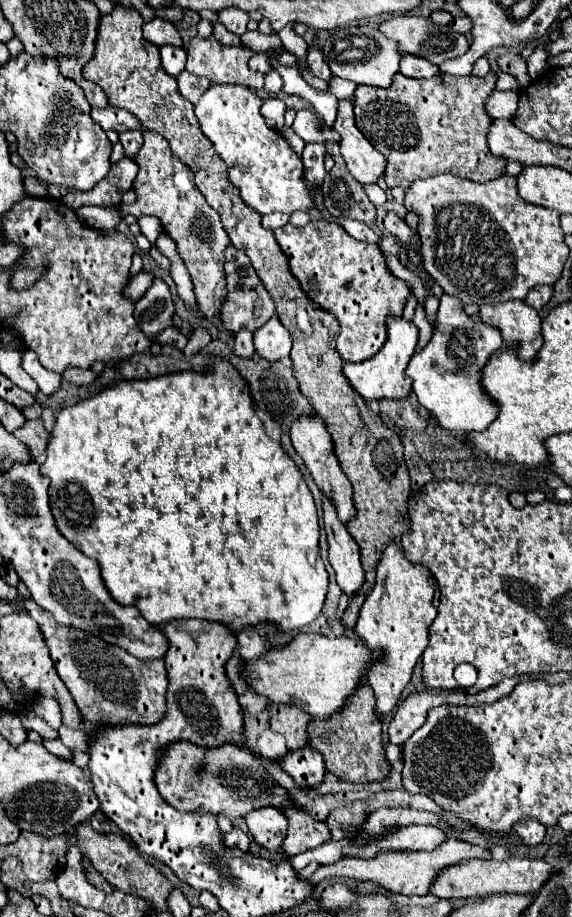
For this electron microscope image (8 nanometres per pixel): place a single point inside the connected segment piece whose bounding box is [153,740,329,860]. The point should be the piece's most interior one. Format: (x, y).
(228, 779)

